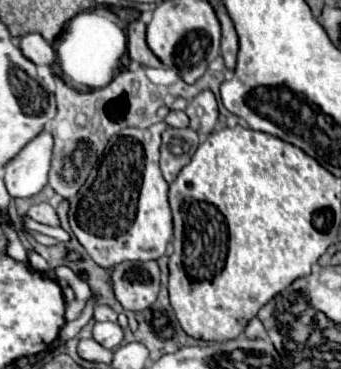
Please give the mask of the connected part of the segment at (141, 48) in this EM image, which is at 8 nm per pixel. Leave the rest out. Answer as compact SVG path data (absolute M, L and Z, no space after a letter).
M141 19L129 23L129 27L127 27L129 57L147 67L163 67L163 63L157 59L157 55L153 55L153 51L149 51L149 45L145 39L145 27L147 25Z

